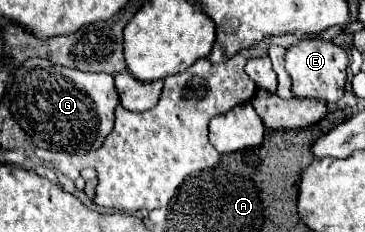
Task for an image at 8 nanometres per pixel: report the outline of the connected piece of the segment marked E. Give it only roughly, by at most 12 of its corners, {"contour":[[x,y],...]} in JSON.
{"contour":[[321,37],[285,53],[293,95],[335,103],[347,53]]}

